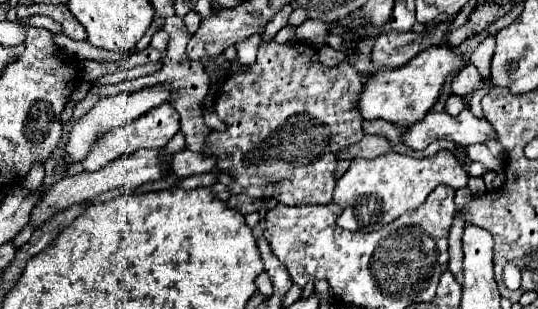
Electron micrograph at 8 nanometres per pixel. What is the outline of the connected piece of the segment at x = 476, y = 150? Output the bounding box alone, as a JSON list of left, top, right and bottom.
[465,144,503,172]

